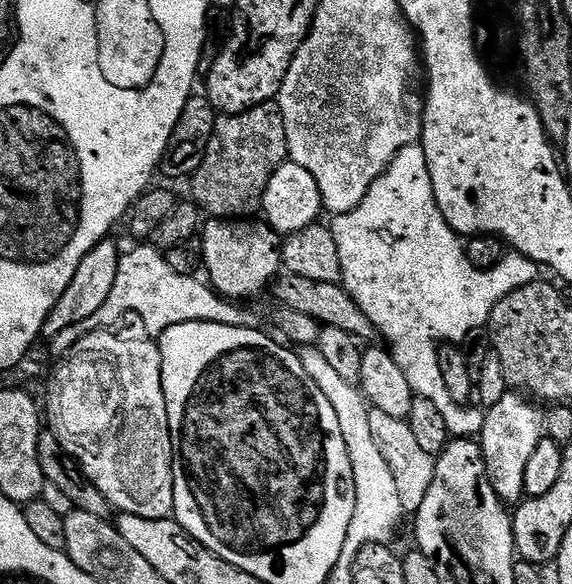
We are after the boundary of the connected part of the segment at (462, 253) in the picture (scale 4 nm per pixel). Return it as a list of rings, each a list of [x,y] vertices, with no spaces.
[[[420,143],[406,147],[393,159],[391,167],[373,183],[366,199],[362,201],[358,208],[349,213],[341,213],[333,216],[331,220],[330,228],[334,239],[338,243],[338,257],[342,259],[342,284],[344,290],[356,300],[358,307],[362,307],[362,311],[366,311],[366,315],[378,330],[379,336],[381,338],[385,337],[385,339],[388,340],[388,342],[386,342],[387,348],[390,350],[392,358],[398,363],[398,367],[402,367],[406,379],[410,379],[410,387],[417,398],[436,401],[443,418],[450,426],[450,433],[453,438],[475,438],[484,426],[485,410],[483,408],[472,409],[473,407],[469,407],[468,405],[459,405],[454,399],[454,395],[450,395],[450,387],[446,387],[446,375],[444,374],[444,366],[440,360],[441,348],[445,343],[467,342],[473,333],[483,330],[485,326],[487,326],[488,320],[492,318],[492,312],[496,304],[506,295],[510,295],[514,291],[526,287],[531,281],[537,280],[542,273],[541,266],[537,265],[535,261],[530,260],[530,258],[512,251],[505,255],[492,269],[482,270],[476,268],[474,263],[468,258],[468,251],[460,234],[454,232],[454,230],[444,222],[444,217],[440,214],[440,209],[436,205],[434,187],[430,179],[430,167],[426,163],[424,146]]]

